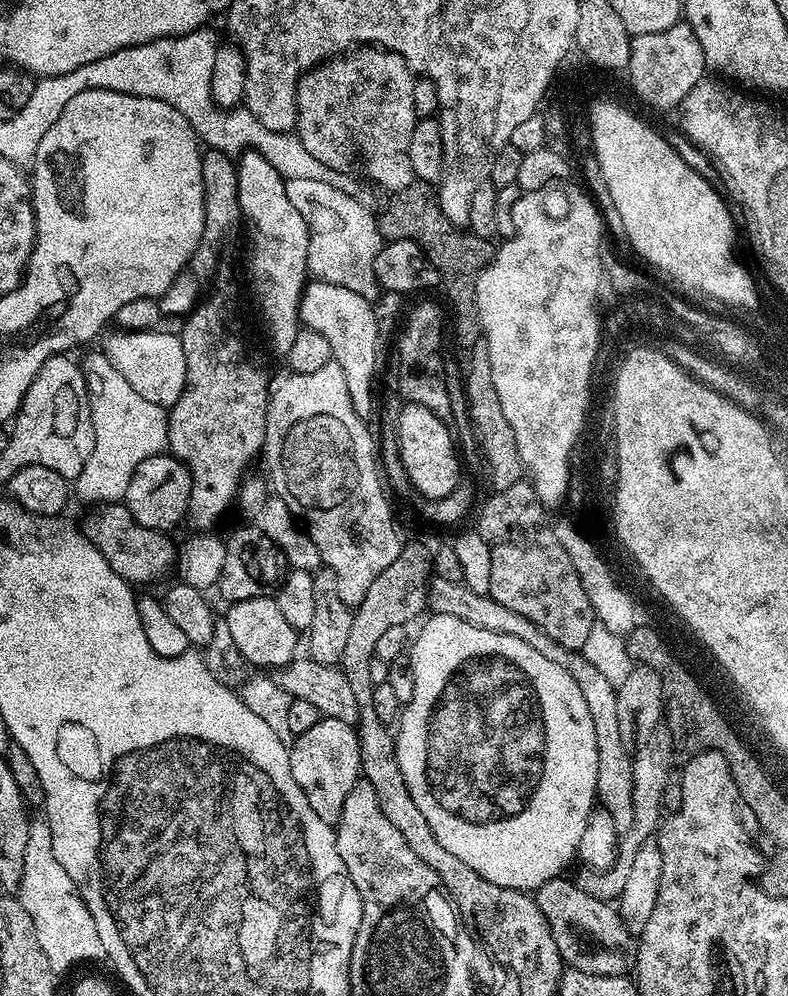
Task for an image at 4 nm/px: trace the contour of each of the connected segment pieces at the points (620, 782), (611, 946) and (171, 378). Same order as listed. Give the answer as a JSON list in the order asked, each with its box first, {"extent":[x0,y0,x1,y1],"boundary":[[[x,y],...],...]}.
[{"extent":[427,578,636,833],"boundary":[[[439,578],[433,579],[428,586],[427,611],[438,616],[462,618],[464,622],[470,622],[470,626],[494,630],[494,634],[510,634],[514,638],[522,638],[526,646],[534,646],[538,654],[550,658],[550,662],[558,662],[558,666],[566,669],[570,678],[578,682],[578,690],[582,693],[582,699],[590,710],[590,719],[594,721],[594,739],[598,745],[598,782],[596,783],[598,804],[603,811],[610,814],[610,818],[614,818],[617,833],[627,832],[636,817],[632,809],[634,756],[626,750],[626,746],[622,746],[622,733],[618,731],[617,685],[606,682],[606,678],[596,667],[590,666],[583,651],[573,650],[554,642],[554,638],[550,638],[550,634],[546,634],[537,624],[530,622],[530,618],[522,618],[522,614],[502,606],[502,602],[494,602],[492,596],[474,594],[474,590],[470,590],[462,582],[455,584]]]},{"extent":[534,879,637,976],"boundary":[[[564,879],[548,880],[534,892],[536,904],[550,922],[554,942],[558,942],[560,959],[569,969],[578,972],[595,976],[628,976],[636,966],[637,937],[625,926],[619,911],[609,901],[594,898],[594,894],[586,894],[586,890],[582,890],[579,883],[572,881],[571,884]]]},{"extent":[102,331,186,409],"boundary":[[[115,331],[103,337],[102,351],[110,366],[114,366],[126,382],[142,394],[142,398],[149,399],[162,409],[171,409],[186,387],[186,350],[182,350],[179,335],[170,331]]]}]

